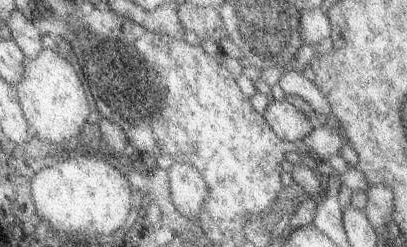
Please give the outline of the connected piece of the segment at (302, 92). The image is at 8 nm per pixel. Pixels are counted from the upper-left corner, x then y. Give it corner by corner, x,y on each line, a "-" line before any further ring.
294,71
285,72
280,76
277,84
286,95
294,95
304,100
306,104
313,107
313,111
316,114
322,114
322,116
326,117
329,116
330,106
328,106
326,98
314,86
313,81
306,78
305,73

